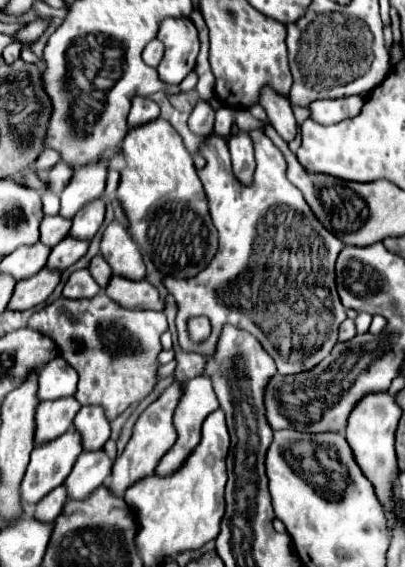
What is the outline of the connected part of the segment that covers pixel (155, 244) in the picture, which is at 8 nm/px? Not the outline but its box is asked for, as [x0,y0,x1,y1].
[117,119,217,277]

